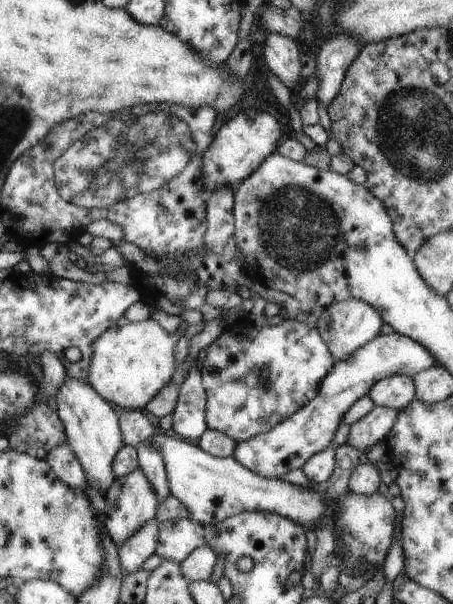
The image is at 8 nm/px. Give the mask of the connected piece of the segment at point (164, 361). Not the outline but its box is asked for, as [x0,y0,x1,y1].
[86,320,179,410]

